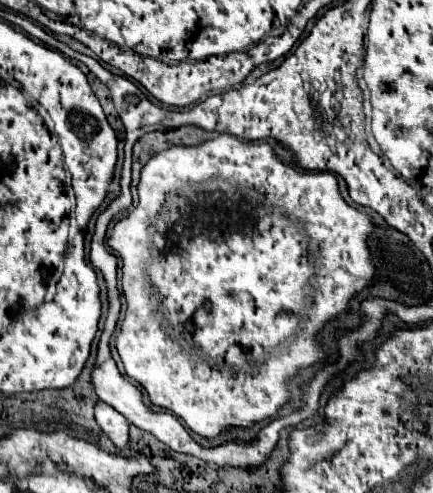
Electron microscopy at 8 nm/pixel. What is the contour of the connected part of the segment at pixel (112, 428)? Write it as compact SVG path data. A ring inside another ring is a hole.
M97 401L95 403L95 419L97 419L99 427L109 435L109 439L119 449L125 449L129 445L129 423L111 405L105 405L103 401Z

